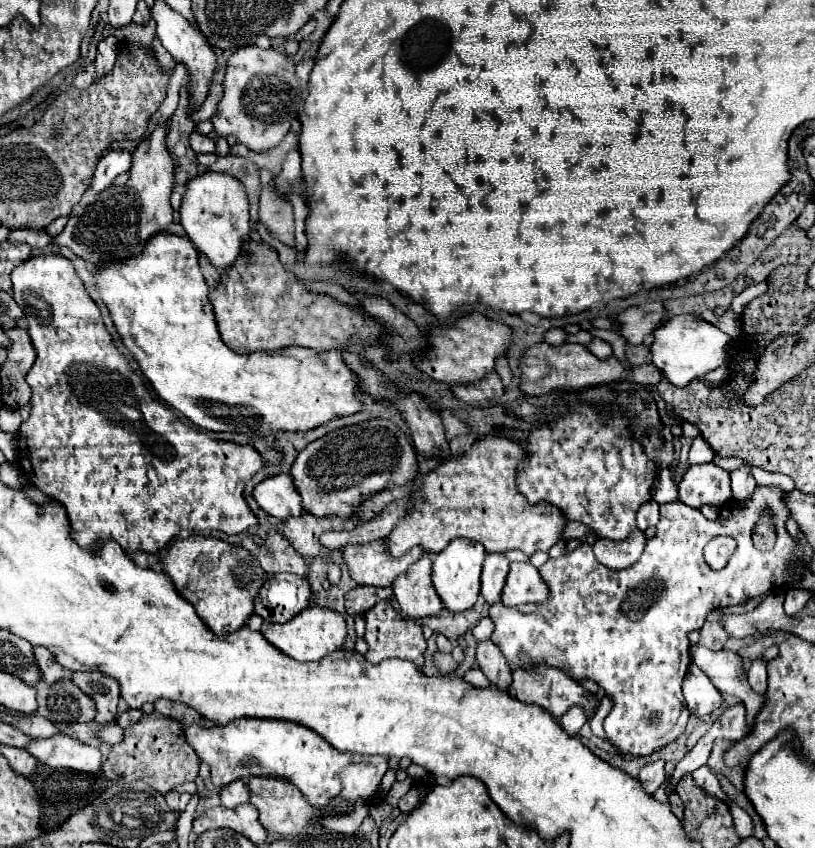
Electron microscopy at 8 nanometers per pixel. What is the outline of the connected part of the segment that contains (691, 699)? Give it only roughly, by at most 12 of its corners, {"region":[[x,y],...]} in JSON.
{"region":[[697,665],[683,679],[683,695],[697,717],[723,703],[719,689]]}

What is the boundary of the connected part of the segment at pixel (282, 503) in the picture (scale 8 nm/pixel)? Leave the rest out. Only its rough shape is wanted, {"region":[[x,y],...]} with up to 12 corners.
{"region":[[289,473],[257,483],[251,495],[277,519],[303,513]]}

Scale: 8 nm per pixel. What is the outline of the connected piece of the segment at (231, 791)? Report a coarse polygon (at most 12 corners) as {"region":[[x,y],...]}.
{"region":[[243,781],[221,787],[221,805],[231,809],[249,801]]}

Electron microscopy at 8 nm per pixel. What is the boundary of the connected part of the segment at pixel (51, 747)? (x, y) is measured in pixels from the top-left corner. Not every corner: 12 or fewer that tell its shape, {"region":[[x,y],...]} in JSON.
{"region":[[67,735],[27,751],[53,769],[101,771],[101,751]]}

